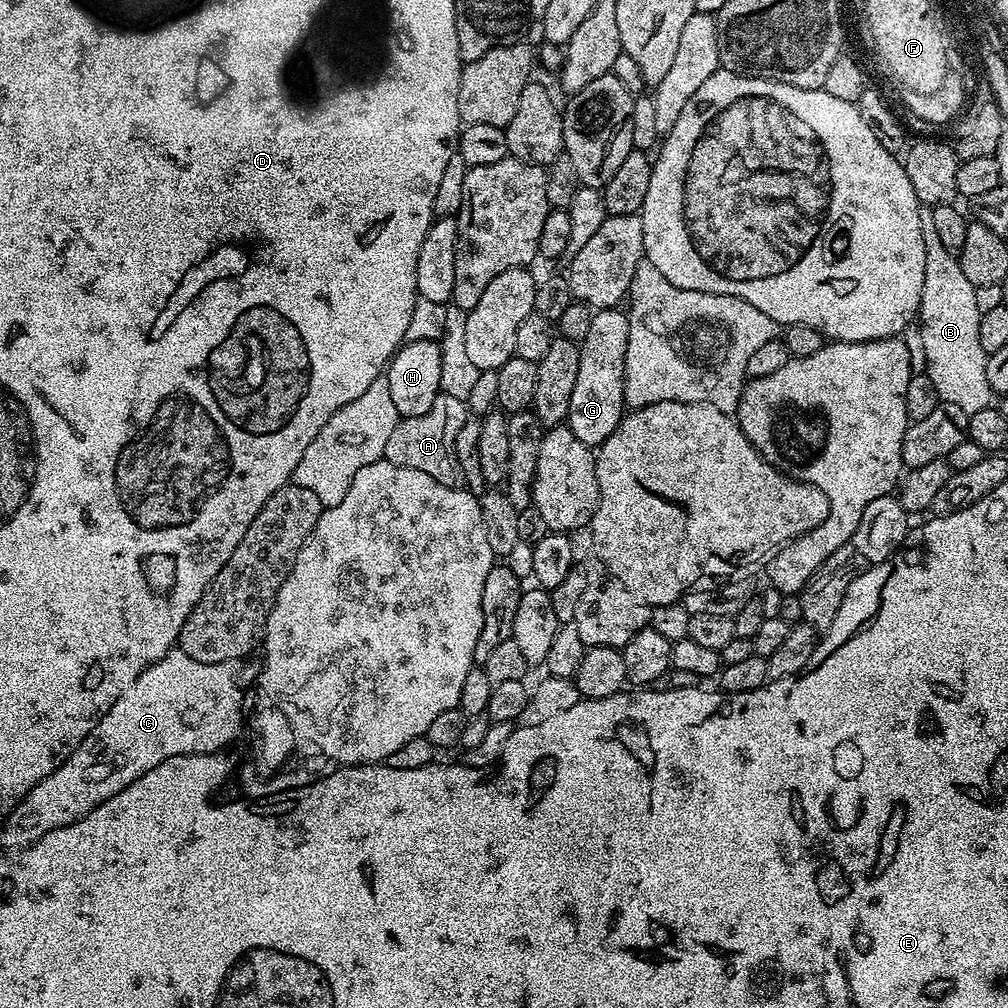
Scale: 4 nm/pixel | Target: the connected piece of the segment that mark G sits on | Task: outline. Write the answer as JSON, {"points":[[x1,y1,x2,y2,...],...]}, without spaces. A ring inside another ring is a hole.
{"points":[[619,307,597,311,590,322,586,338,579,341,578,379,574,394,570,394,570,410,566,427,578,442,599,446,619,426,626,415,624,402,624,359,626,342,630,338,630,322]]}

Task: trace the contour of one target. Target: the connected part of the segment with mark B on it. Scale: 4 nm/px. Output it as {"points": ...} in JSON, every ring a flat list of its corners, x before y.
{"points":[[921,207,920,225,926,242,926,278,922,278,922,298,918,327,926,346,926,375,934,382,941,401,958,406,966,413,977,412,993,403,994,393,986,378,989,355,984,352,979,337,981,312,974,294,976,288,962,274,957,253,946,250,934,227,932,208]]}

